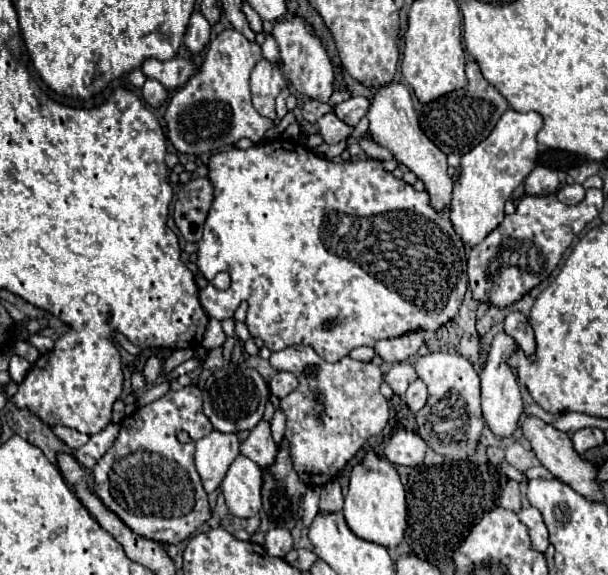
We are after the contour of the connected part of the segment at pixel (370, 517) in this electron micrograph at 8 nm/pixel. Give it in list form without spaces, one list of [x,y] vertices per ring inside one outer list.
[[[369,452],[361,464],[351,470],[349,494],[345,496],[343,516],[349,530],[367,542],[375,542],[383,548],[395,548],[405,538],[407,528],[407,502],[405,488],[399,480],[397,470],[385,458]]]

